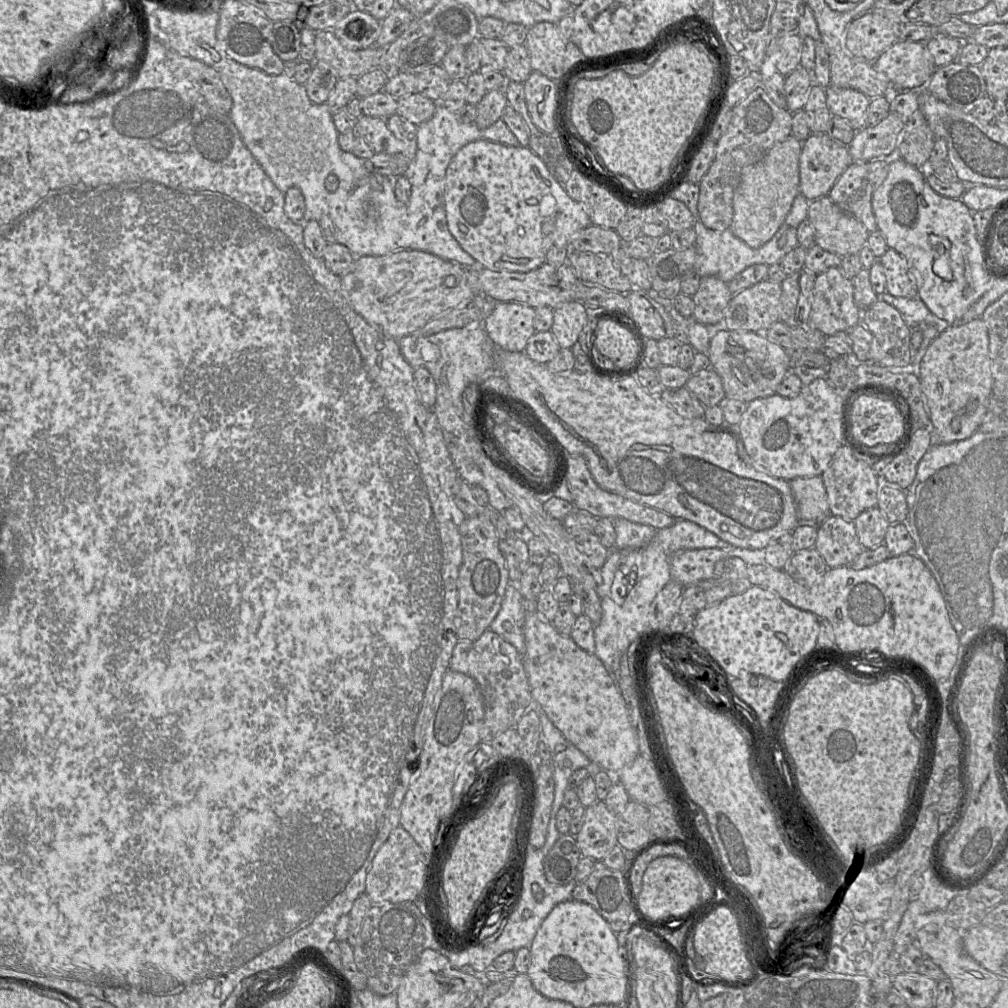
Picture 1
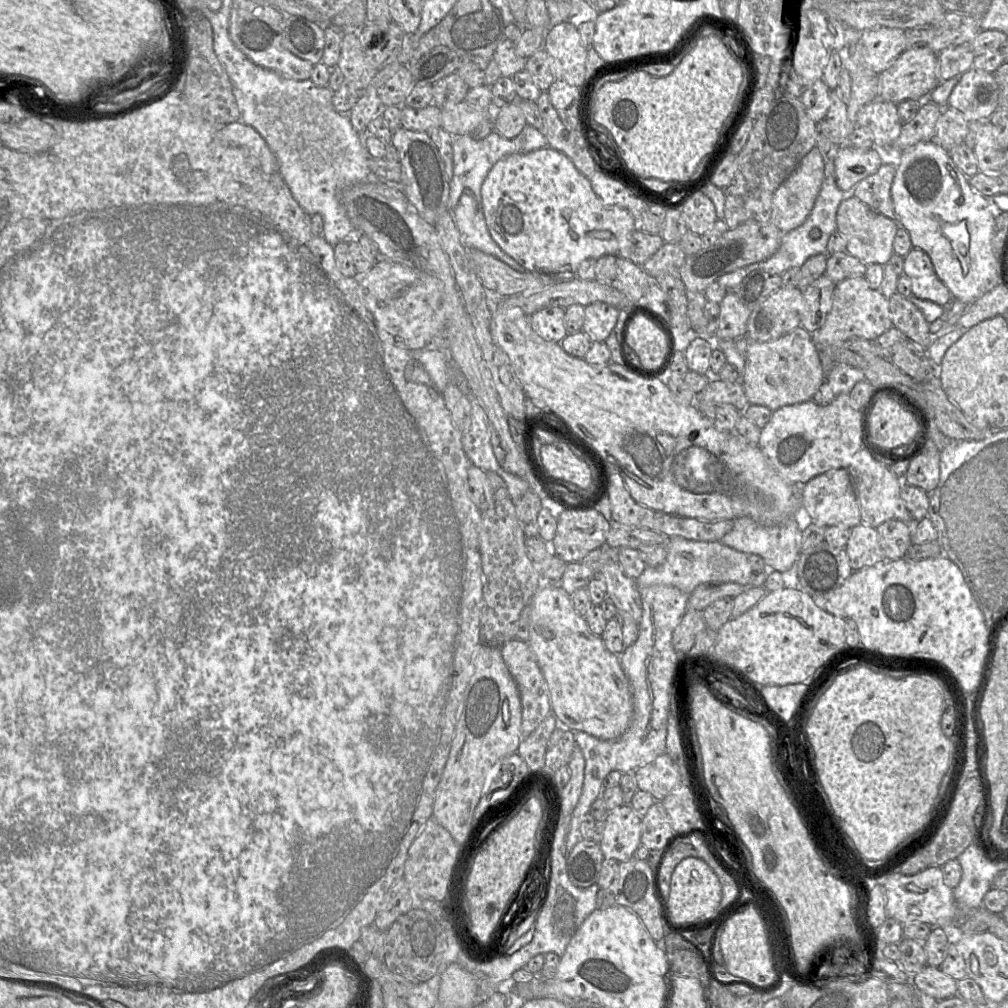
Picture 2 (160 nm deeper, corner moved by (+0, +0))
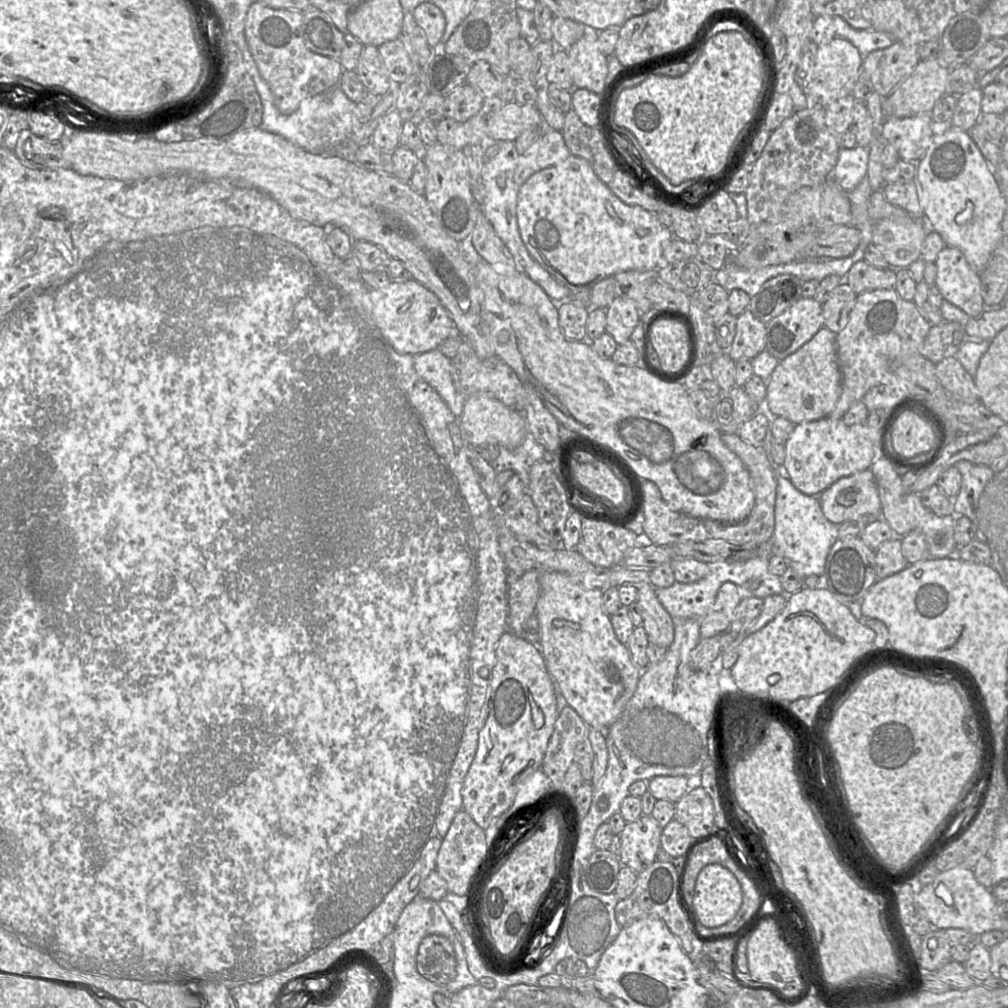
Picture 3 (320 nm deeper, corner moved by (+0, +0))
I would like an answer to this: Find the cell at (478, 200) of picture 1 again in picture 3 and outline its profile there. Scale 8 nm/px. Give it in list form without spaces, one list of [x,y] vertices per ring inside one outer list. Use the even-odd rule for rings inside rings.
[[[570,155],[562,162],[545,168],[531,175],[521,186],[517,199],[517,222],[523,243],[531,256],[546,269],[559,283],[568,287],[571,291],[589,291],[589,288],[597,281],[613,277],[615,274],[625,271],[656,271],[662,263],[663,249],[667,242],[674,238],[671,229],[661,225],[657,214],[653,214],[641,207],[626,204],[614,195],[608,186],[595,174],[591,165],[584,159]]]

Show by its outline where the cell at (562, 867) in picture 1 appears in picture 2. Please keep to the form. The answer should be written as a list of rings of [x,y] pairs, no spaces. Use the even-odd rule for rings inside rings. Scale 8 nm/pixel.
[[[582,839],[572,848],[566,859],[569,880],[579,888],[597,884],[604,858],[599,843]]]

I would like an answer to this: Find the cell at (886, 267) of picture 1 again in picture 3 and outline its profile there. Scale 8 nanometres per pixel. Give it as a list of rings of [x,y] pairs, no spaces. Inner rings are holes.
[[[946,247],[936,261],[935,286],[943,300],[957,306],[970,317],[985,311],[980,274],[969,265],[957,248]]]

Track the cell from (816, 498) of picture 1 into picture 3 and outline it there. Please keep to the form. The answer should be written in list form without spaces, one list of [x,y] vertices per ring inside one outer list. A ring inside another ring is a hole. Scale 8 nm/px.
[[[868,469],[842,477],[823,491],[818,499],[824,516],[839,525],[865,515],[880,514],[881,503],[873,473]]]

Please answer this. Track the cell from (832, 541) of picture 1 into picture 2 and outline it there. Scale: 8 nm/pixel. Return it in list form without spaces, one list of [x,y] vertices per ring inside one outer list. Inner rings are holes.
[[[863,523],[851,528],[849,540],[844,549],[853,571],[862,570],[886,560],[876,529]]]

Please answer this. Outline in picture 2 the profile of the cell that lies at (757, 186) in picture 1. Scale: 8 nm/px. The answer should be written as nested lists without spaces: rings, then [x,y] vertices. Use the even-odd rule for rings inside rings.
[[[813,148],[796,170],[775,191],[770,210],[770,223],[784,233],[799,228],[810,215],[825,177],[825,162],[820,150]]]

